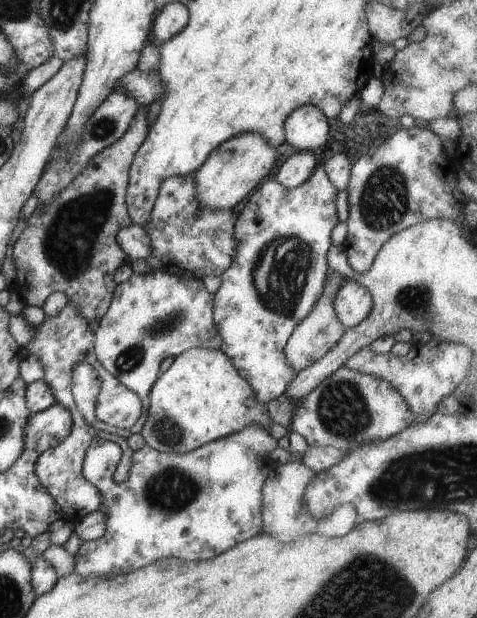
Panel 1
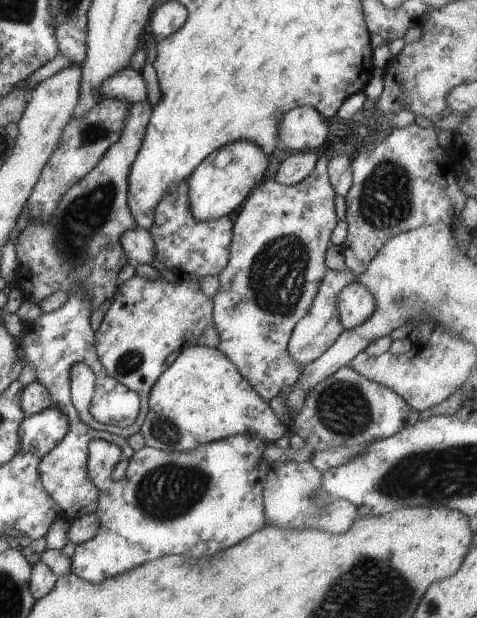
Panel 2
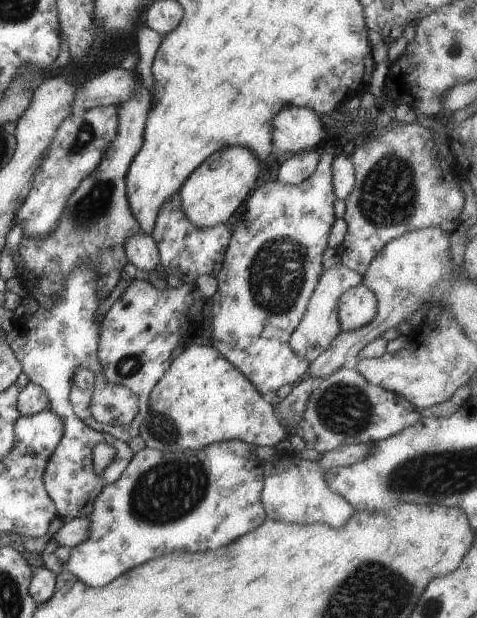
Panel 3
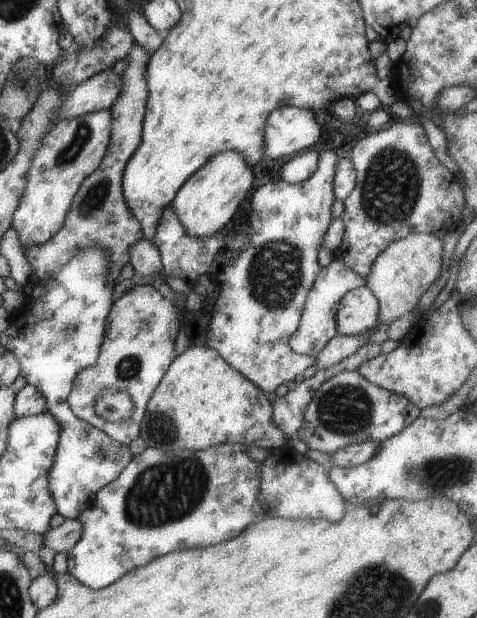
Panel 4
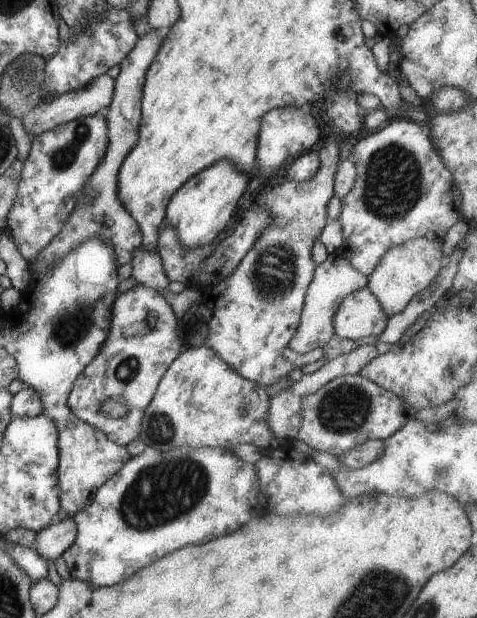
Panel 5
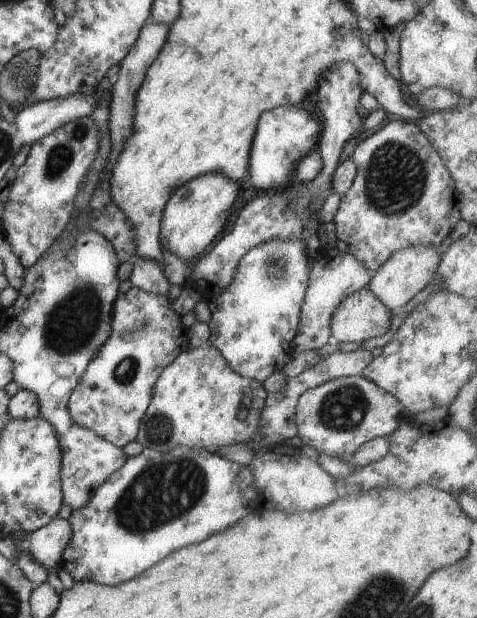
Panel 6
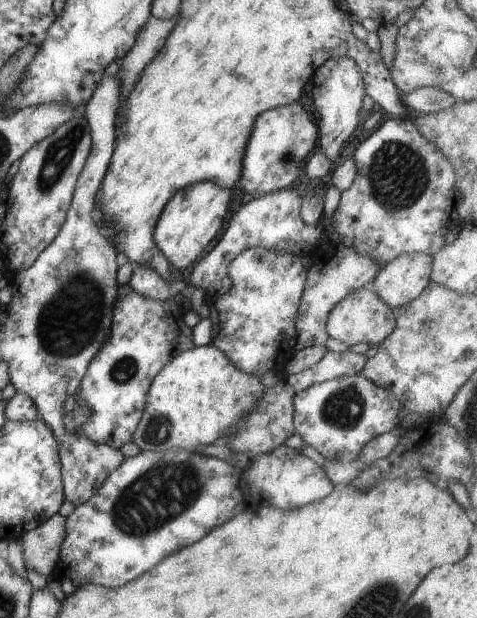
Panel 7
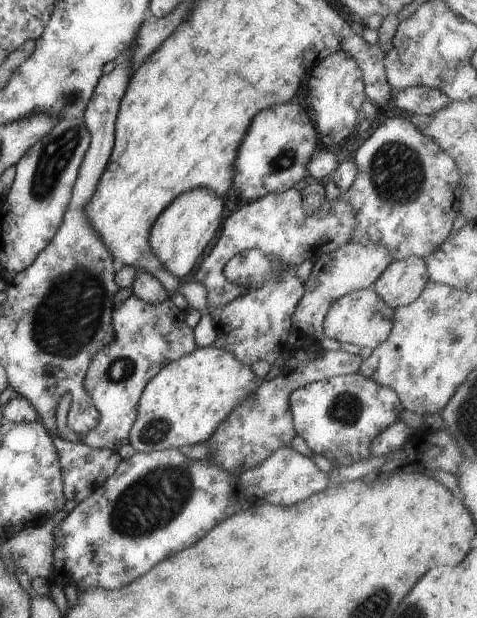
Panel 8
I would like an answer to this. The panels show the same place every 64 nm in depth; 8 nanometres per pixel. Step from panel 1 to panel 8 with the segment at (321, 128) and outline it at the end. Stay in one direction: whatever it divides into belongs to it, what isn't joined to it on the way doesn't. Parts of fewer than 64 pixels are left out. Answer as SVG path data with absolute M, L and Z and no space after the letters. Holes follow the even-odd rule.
M281 104L261 110L252 119L246 136L242 139L235 160L235 173L233 174L233 187L240 192L246 200L253 201L270 193L281 193L292 188L304 185L304 177L309 174L308 161L316 150L320 148L316 127L310 122L304 108L298 104Z

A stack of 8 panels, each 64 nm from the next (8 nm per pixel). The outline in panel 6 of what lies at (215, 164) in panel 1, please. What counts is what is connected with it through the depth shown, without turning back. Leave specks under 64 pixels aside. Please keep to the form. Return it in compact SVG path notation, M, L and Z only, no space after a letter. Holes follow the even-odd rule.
M220 171L201 174L185 182L170 195L165 204L161 222L161 244L181 259L192 260L204 254L210 242L214 242L216 235L226 226L228 210L236 202L240 188L244 188L243 181L235 181Z

